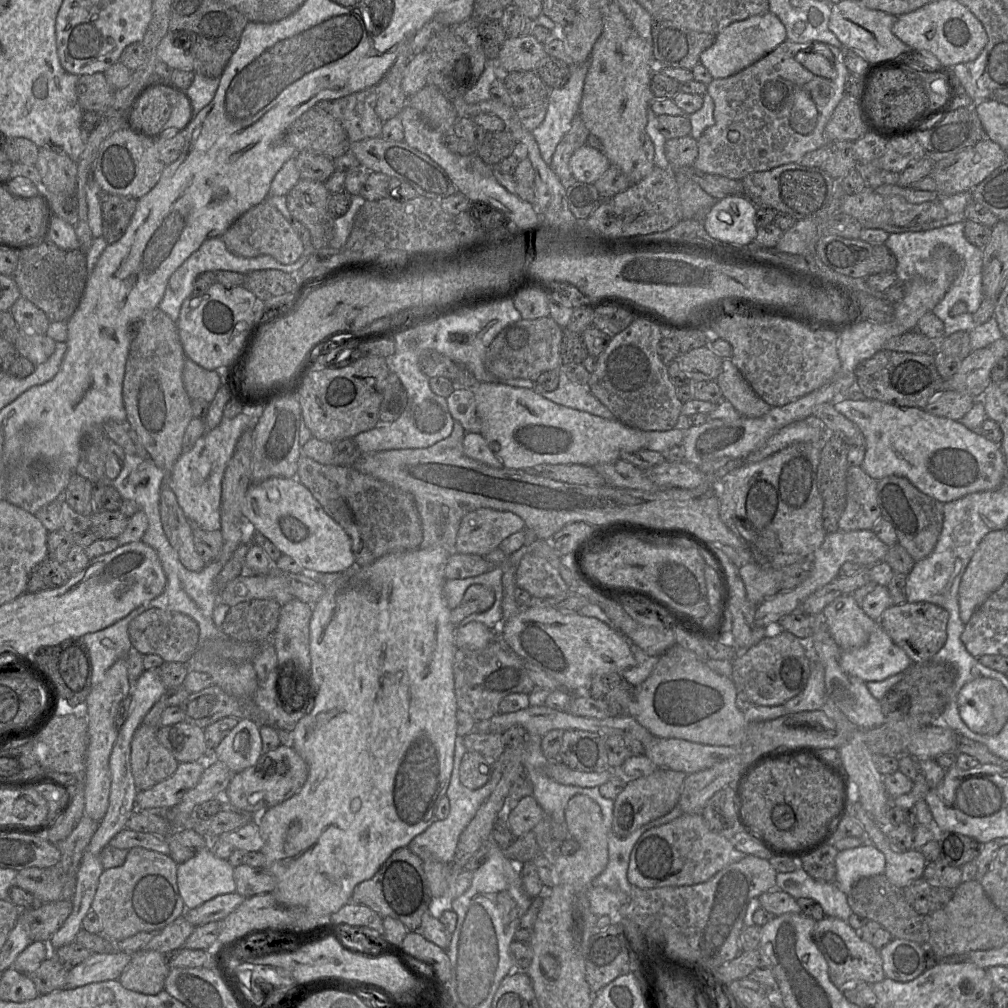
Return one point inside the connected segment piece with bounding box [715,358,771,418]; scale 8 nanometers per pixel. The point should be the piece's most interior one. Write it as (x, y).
(735, 389)

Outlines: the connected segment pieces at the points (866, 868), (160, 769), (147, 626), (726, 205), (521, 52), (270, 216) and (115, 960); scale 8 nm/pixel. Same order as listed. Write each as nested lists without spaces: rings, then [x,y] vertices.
[[[872,843],[840,851],[836,857],[835,884],[849,894],[852,886],[861,878],[883,874],[886,868],[884,854]]]
[[[141,724],[131,741],[130,765],[137,791],[147,790],[170,777],[179,762],[159,742],[157,727]]]
[[[149,608],[129,624],[131,645],[142,655],[156,654],[164,662],[187,664],[199,648],[199,626],[190,616],[181,612]]]
[[[729,195],[718,200],[702,222],[714,239],[732,245],[748,245],[755,241],[757,207],[744,195]]]
[[[531,34],[507,37],[499,52],[496,64],[505,72],[535,71],[539,62],[547,57],[543,43]]]
[[[263,201],[242,214],[221,236],[227,249],[242,257],[270,255],[282,264],[292,264],[304,253],[305,247],[295,229],[281,212]]]
[[[110,951],[92,954],[83,962],[69,968],[65,988],[76,988],[90,983],[118,980],[133,954]]]

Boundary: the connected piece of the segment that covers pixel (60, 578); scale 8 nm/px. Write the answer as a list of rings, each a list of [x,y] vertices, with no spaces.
[[[47,558],[30,572],[27,592],[38,592],[59,587],[67,583],[70,577],[71,573],[64,566],[64,563]]]

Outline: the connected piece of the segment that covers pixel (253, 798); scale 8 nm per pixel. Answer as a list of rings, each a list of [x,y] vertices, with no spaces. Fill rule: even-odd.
[[[280,744],[275,750],[262,754],[253,766],[236,773],[226,788],[226,795],[236,811],[251,814],[251,821],[257,821],[258,825],[258,816],[263,811],[296,794],[304,786],[307,777],[308,765],[305,760],[292,746]]]

